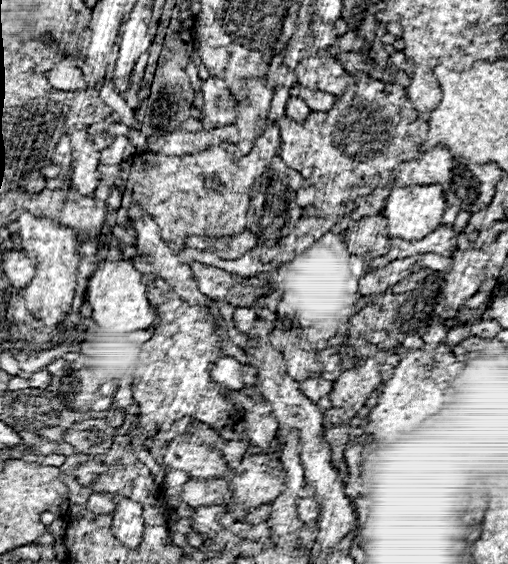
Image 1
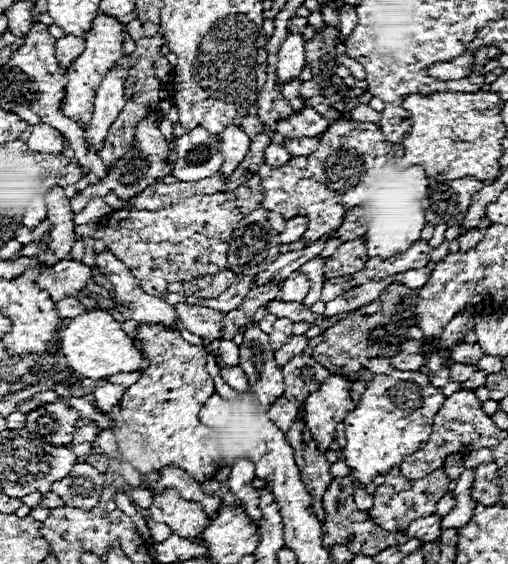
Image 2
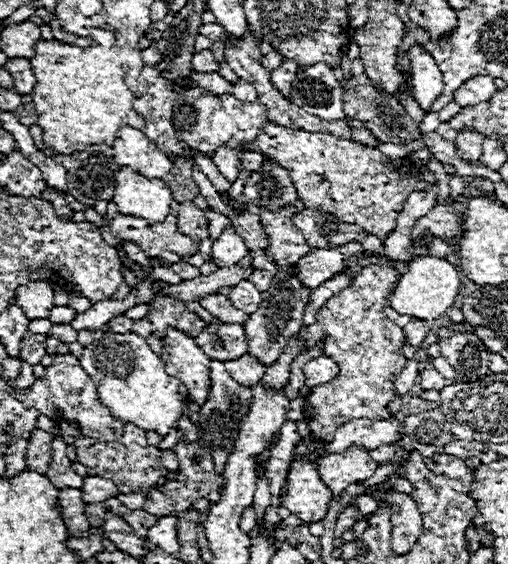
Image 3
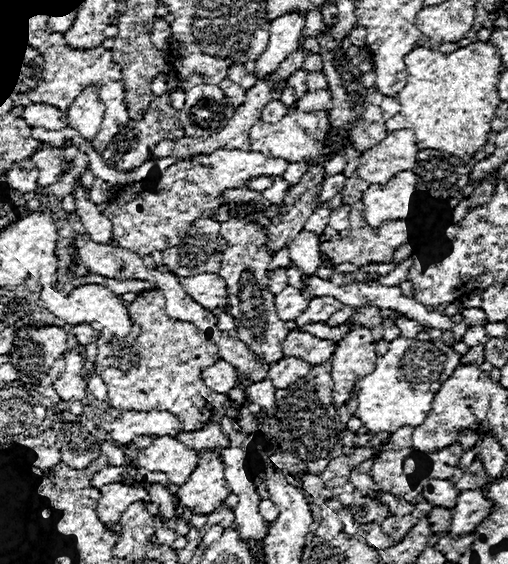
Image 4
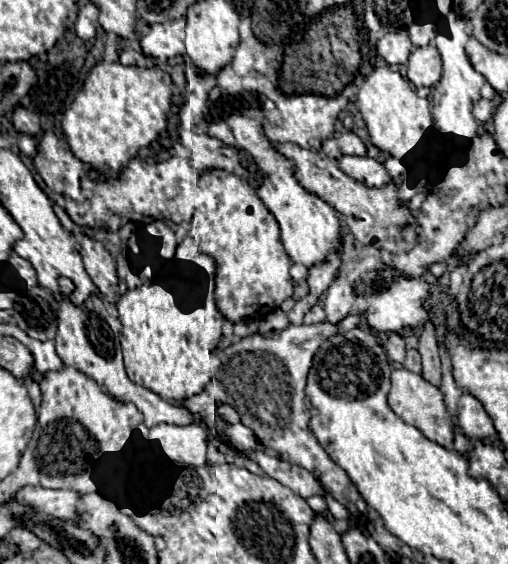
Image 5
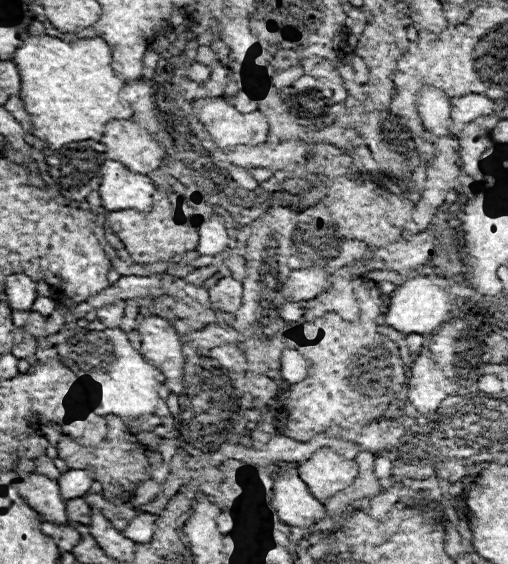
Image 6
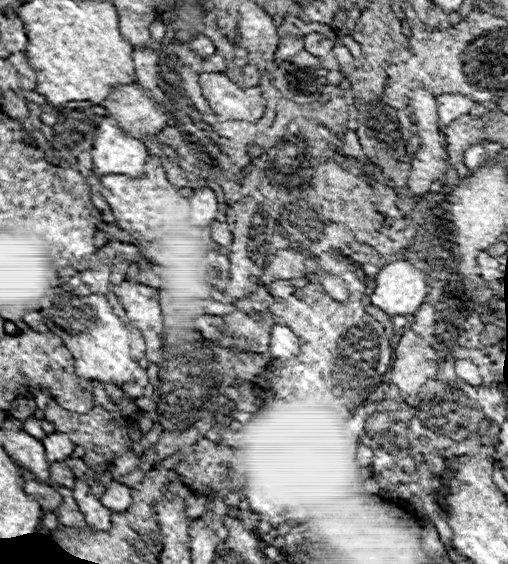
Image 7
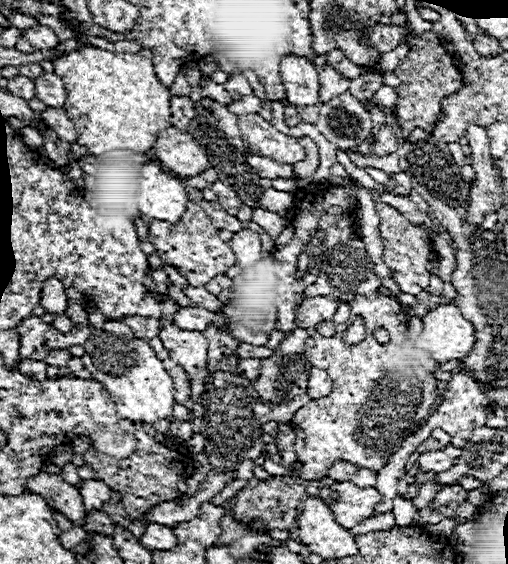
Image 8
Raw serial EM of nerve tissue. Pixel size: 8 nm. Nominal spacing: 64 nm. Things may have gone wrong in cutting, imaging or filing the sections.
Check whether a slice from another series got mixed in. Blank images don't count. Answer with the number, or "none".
5

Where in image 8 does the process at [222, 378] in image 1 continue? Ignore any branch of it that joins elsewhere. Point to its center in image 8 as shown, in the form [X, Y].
[321, 386]

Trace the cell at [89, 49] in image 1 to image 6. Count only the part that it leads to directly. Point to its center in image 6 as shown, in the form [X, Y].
[428, 17]

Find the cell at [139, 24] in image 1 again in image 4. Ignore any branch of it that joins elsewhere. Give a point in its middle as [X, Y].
[86, 116]

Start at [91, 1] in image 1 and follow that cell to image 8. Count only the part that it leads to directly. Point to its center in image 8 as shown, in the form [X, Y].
[487, 46]

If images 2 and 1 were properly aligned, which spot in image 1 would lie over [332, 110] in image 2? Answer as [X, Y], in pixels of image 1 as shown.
[361, 69]

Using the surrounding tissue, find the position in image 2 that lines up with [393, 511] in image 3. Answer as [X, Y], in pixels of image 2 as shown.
[132, 556]

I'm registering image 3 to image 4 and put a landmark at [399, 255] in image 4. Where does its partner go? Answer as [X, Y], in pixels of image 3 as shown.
[133, 250]

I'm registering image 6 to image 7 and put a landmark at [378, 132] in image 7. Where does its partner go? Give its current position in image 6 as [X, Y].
[390, 144]

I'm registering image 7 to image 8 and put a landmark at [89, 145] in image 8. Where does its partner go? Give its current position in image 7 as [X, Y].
[48, 95]

